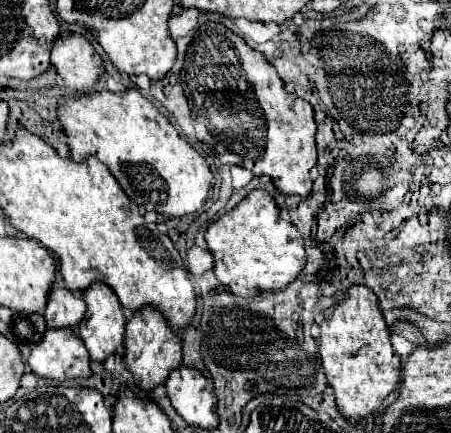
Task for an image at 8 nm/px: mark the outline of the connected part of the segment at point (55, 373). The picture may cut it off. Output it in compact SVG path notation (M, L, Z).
M48 329L42 343L34 345L28 365L38 377L66 381L92 375L86 345L70 329Z

